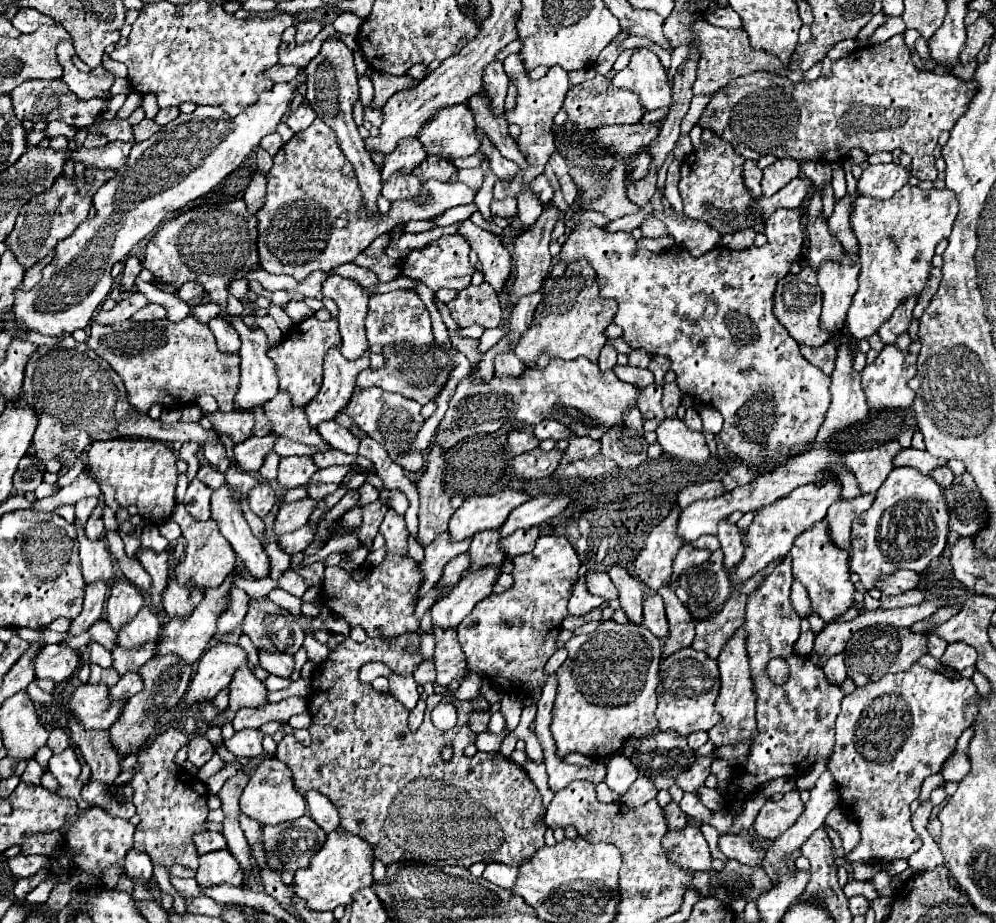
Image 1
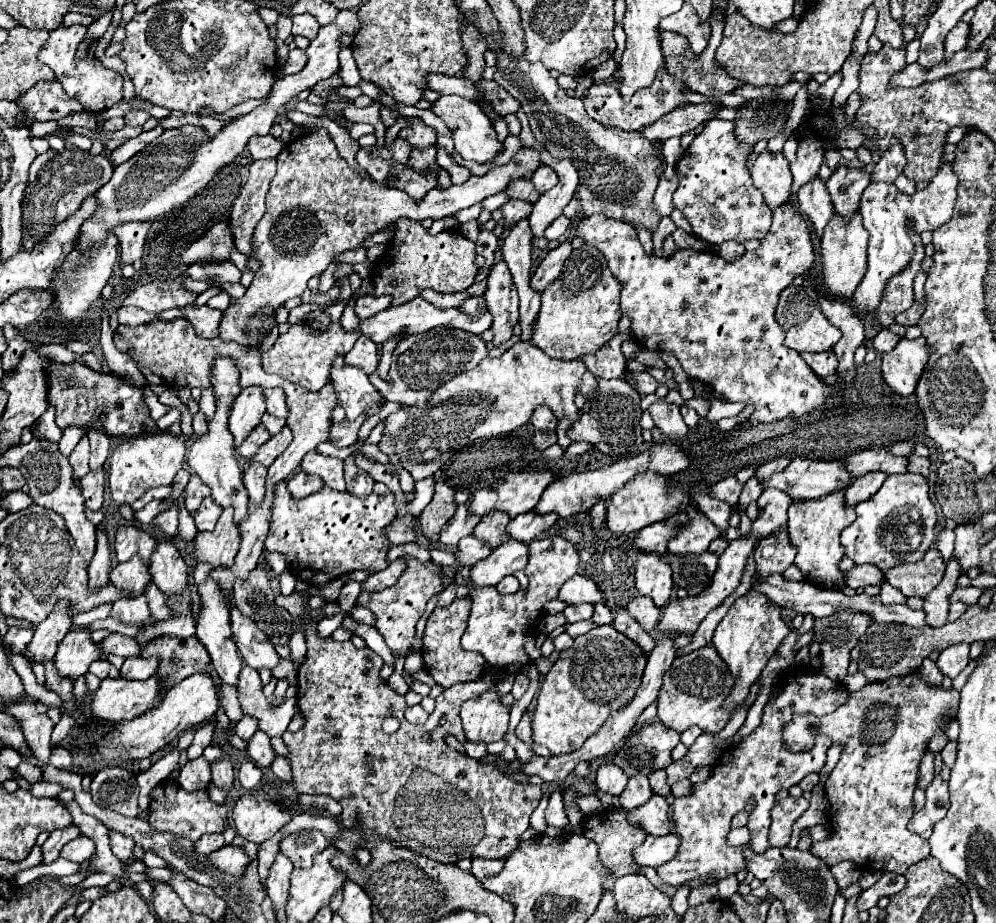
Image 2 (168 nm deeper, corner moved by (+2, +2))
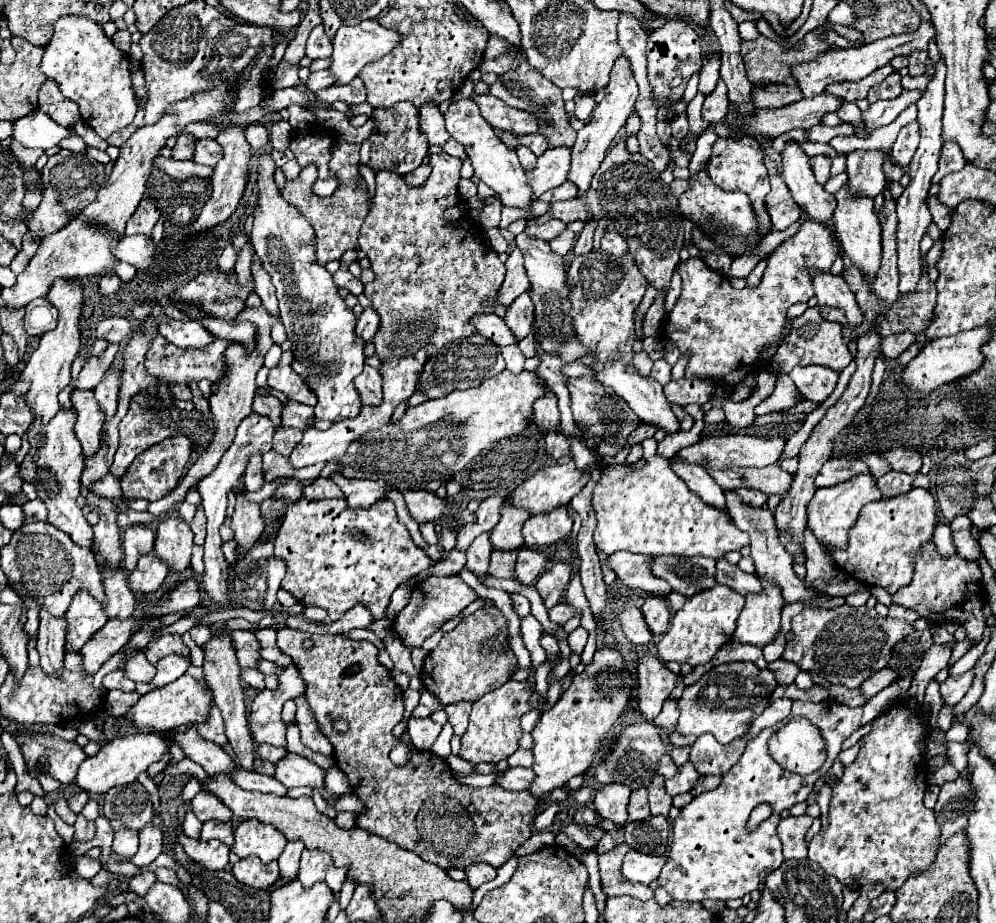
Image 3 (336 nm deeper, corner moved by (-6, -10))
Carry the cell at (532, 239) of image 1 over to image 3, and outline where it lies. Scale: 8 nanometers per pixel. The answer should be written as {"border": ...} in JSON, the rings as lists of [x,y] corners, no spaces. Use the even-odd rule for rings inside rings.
{"border":[[[620,56],[614,62],[614,68],[610,72],[610,82],[606,86],[604,100],[594,108],[594,112],[588,118],[586,126],[578,132],[578,138],[576,138],[576,144],[574,144],[574,150],[572,150],[572,168],[570,168],[568,180],[574,182],[580,188],[580,196],[584,196],[584,192],[588,190],[590,180],[592,180],[594,172],[598,170],[600,162],[604,160],[610,144],[614,142],[620,128],[626,124],[628,116],[632,114],[636,98],[638,98],[638,84],[636,84],[636,80],[632,76],[632,68],[630,68],[628,60],[624,56]]]}

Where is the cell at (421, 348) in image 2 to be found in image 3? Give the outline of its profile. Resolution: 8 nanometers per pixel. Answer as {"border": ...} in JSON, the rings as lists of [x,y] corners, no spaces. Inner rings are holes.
{"border":[[[480,334],[470,336],[470,338],[460,338],[460,340],[446,344],[444,348],[440,348],[440,352],[428,360],[428,364],[424,366],[424,372],[420,376],[418,390],[422,390],[426,394],[426,398],[438,398],[452,390],[466,390],[470,386],[478,386],[484,380],[494,378],[496,374],[504,372],[504,368],[506,366],[504,366],[504,358],[500,354],[500,346],[496,346],[492,340],[488,340]]]}

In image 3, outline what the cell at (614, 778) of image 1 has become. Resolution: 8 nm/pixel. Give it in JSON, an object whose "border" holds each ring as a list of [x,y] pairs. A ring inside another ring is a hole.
{"border":[[[608,784],[600,786],[594,796],[594,806],[598,810],[598,816],[602,820],[612,820],[616,826],[624,826],[628,812],[628,798],[630,798],[630,788],[624,784]]]}

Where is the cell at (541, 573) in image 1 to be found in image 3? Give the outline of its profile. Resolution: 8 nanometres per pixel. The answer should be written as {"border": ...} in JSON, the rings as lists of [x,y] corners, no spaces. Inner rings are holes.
{"border":[[[558,562],[538,578],[536,590],[542,596],[546,608],[552,608],[552,604],[560,604],[564,600],[564,592],[570,584],[570,576],[572,576],[570,564]]]}

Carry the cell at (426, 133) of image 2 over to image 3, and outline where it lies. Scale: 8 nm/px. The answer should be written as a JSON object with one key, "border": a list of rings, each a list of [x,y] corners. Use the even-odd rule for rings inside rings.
{"border":[[[432,102],[424,104],[424,108],[420,108],[420,128],[422,128],[424,136],[428,138],[428,144],[444,146],[444,142],[450,138],[450,134],[446,132],[446,126],[444,126],[444,114]]]}

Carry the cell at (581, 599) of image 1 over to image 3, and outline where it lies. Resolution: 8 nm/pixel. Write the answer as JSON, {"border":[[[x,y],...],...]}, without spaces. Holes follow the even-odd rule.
{"border":[[[582,626],[576,628],[576,630],[568,636],[568,644],[570,644],[570,648],[572,648],[572,654],[582,654],[584,644],[586,644],[586,638],[588,638],[588,632],[586,632]]]}

